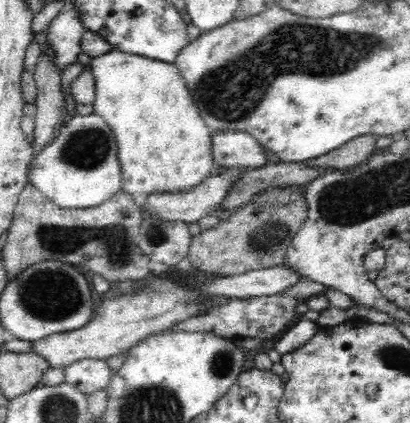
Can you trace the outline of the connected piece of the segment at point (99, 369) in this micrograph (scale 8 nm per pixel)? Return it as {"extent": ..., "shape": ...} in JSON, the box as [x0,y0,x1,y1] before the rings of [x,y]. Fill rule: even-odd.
{"extent":[64,359,113,395],"shape":[[[81,359],[64,369],[66,383],[79,389],[84,395],[92,395],[96,391],[106,391],[113,376],[107,359]]]}

